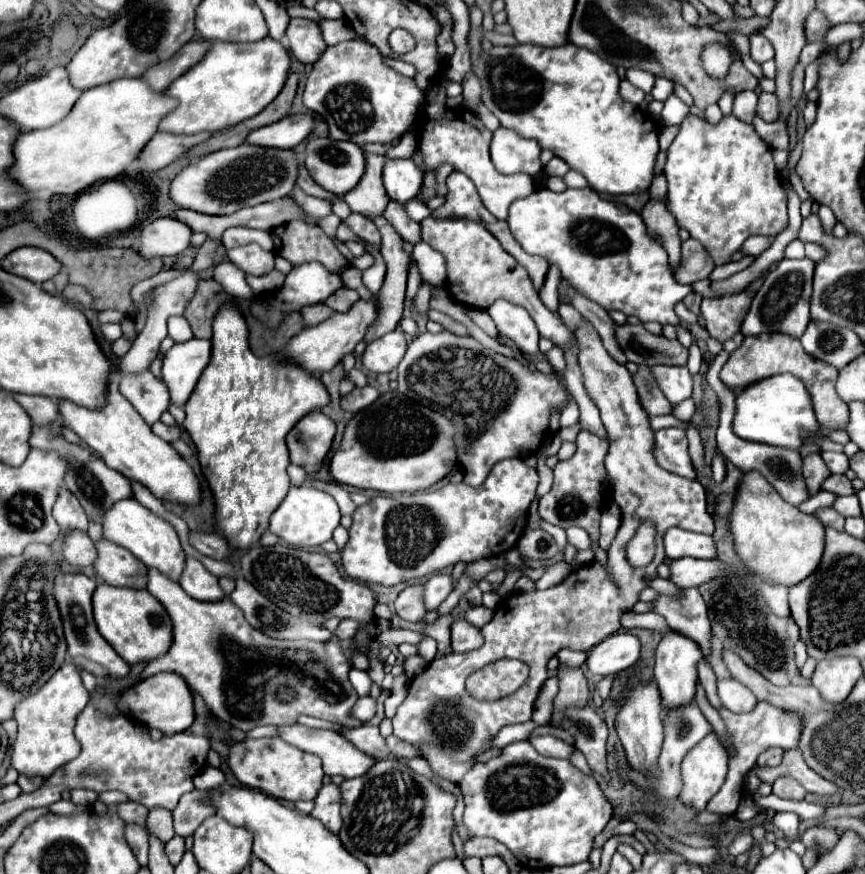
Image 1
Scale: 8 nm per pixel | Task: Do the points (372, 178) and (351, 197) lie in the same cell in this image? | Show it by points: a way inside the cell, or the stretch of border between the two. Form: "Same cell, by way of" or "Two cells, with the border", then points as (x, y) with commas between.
Same cell, by way of (365, 190)

